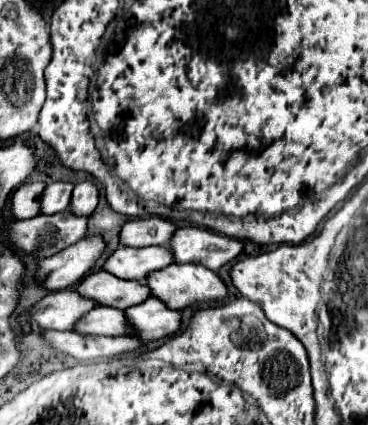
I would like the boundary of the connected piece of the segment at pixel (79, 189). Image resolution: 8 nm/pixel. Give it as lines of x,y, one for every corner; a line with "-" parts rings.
90,181
78,183
74,187
72,201
70,201
68,209
76,217
88,217
88,215
92,215
92,211
96,209
96,205
98,205
98,189
96,189
96,185
90,183

